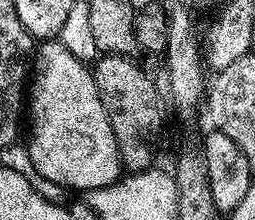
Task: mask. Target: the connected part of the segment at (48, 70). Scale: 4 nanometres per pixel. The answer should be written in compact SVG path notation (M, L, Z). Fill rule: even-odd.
M57 40L40 41L34 51L33 73L29 78L29 114L30 110L31 135L27 138L26 157L46 180L67 186L72 192L105 188L119 181L121 163L117 140L101 104L101 96L95 92L95 75L88 63L77 60L77 56Z

